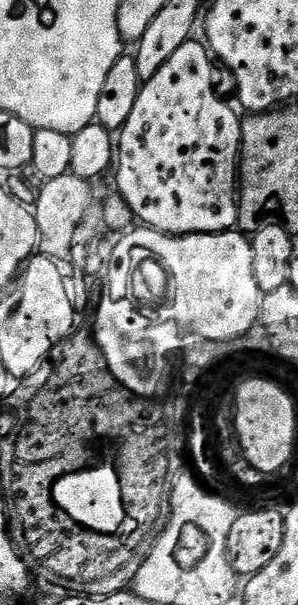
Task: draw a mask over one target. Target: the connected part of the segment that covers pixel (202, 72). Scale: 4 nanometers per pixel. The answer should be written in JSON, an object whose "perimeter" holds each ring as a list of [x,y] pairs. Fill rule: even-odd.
{"perimeter":[[[199,42],[181,44],[177,53],[157,71],[157,76],[140,85],[137,104],[133,104],[129,120],[125,120],[117,134],[113,175],[119,185],[118,197],[125,200],[144,227],[160,230],[162,234],[220,234],[236,229],[239,222],[237,175],[243,124],[240,115],[235,115],[236,107],[219,99],[215,91],[216,63],[208,47]]]}

